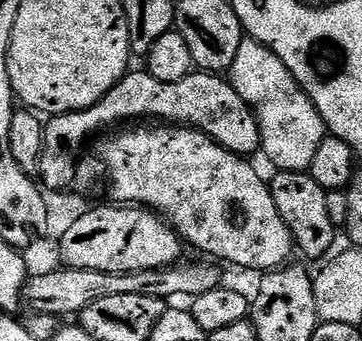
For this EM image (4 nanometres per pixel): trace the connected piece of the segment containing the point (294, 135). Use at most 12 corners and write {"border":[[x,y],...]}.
{"border":[[243,38],[228,73],[279,172],[328,134],[292,70]]}

